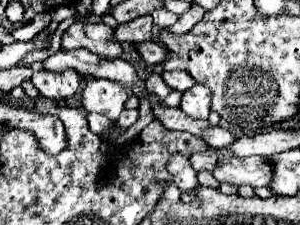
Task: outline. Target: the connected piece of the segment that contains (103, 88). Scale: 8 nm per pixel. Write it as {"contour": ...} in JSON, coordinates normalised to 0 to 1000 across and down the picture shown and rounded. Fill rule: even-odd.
{"contour":[[[300,351],[273,404],[280,484],[353,511],[373,538],[387,538],[393,511],[413,493],[420,440],[427,404],[360,351]]]}

